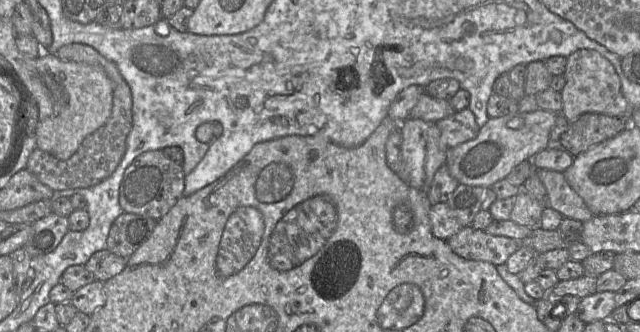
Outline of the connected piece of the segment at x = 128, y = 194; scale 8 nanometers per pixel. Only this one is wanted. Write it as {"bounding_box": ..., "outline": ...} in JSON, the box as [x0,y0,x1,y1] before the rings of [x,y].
{"bounding_box":[119,150,184,220],"outline":[[[162,150],[146,151],[138,155],[126,168],[119,189],[119,203],[126,213],[159,220],[184,196],[183,166],[164,154]]]}

